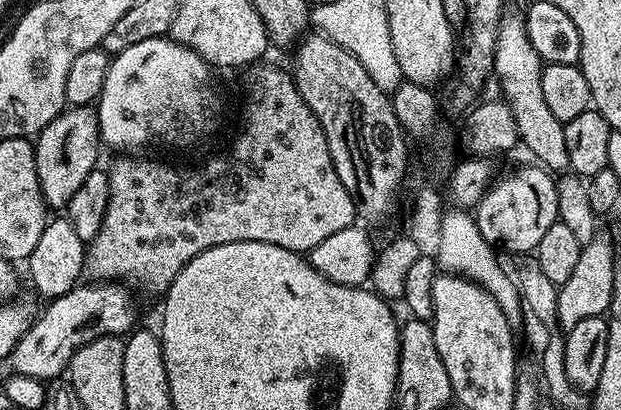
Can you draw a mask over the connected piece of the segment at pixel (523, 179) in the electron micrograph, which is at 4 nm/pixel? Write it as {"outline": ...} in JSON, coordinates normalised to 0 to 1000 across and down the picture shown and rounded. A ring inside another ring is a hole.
{"outline":[[[860,407],[836,410],[831,420],[820,422],[818,429],[805,427],[762,510],[765,549],[771,554],[778,578],[794,600],[802,600],[805,607],[810,602],[813,612],[829,615],[828,620],[860,617],[878,561],[884,561],[884,551],[890,551],[900,532],[895,432],[879,407]]]}

